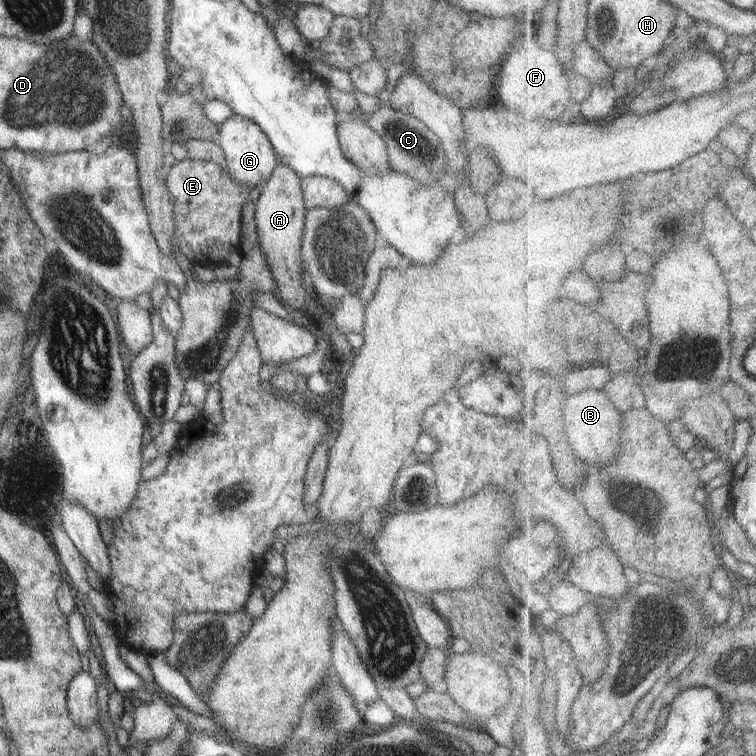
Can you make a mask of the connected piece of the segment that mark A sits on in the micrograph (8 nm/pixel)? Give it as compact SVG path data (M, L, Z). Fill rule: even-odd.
M278 160L270 179L262 184L263 188L255 204L255 223L258 232L258 245L278 283L282 302L306 313L310 297L302 284L303 261L301 254L302 237L305 225L306 206L301 189L302 176L294 169Z

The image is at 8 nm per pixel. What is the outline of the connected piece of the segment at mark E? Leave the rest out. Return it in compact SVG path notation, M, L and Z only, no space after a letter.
M185 158L176 160L172 166L167 167L165 180L166 188L170 192L172 206L174 206L174 238L178 249L190 261L207 265L210 262L227 260L228 254L238 250L240 244L240 228L242 228L242 207L249 199L248 186L240 185L234 181L222 165L212 160L192 160Z

